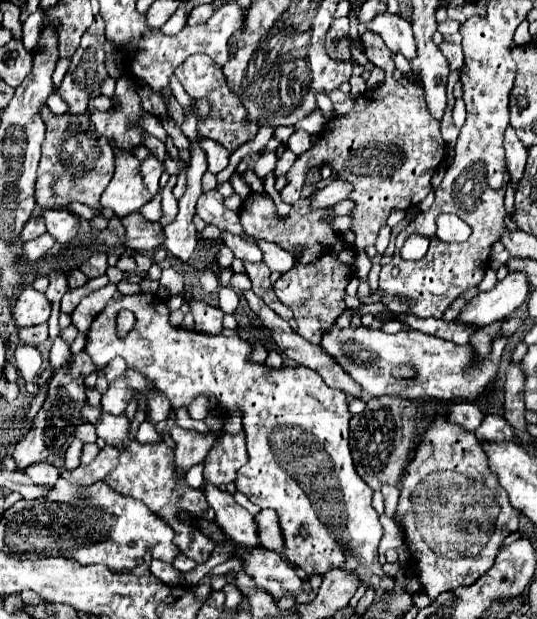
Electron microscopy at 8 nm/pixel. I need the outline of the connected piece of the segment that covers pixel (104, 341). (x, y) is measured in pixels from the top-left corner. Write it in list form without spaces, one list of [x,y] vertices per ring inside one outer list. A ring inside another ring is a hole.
[[[143,293],[143,297],[151,297],[151,301],[141,301],[141,309],[133,309],[133,313],[135,313],[135,317],[137,317],[137,325],[135,325],[135,329],[133,329],[125,339],[119,339],[117,333],[115,333],[115,317],[117,317],[117,313],[119,313],[119,309],[121,309],[117,301],[109,301],[109,303],[103,307],[103,311],[99,311],[99,313],[95,315],[95,319],[93,319],[93,323],[91,323],[91,329],[89,329],[89,333],[87,333],[85,353],[93,359],[93,363],[95,363],[95,367],[97,367],[97,375],[99,375],[99,379],[97,379],[97,391],[99,391],[99,393],[105,393],[105,391],[107,391],[107,385],[109,385],[107,379],[105,379],[105,375],[101,373],[101,369],[103,369],[111,359],[123,357],[123,359],[127,361],[127,367],[129,367],[129,369],[133,369],[133,371],[141,373],[143,377],[147,377],[147,381],[149,381],[157,391],[161,391],[161,393],[169,399],[173,411],[177,411],[177,409],[181,409],[181,407],[189,407],[189,403],[191,403],[195,397],[203,395],[203,397],[207,397],[207,399],[211,399],[211,397],[217,399],[217,405],[215,405],[215,409],[213,409],[215,415],[229,415],[229,417],[231,417],[231,415],[235,415],[235,413],[241,413],[243,431],[245,431],[245,439],[247,439],[249,463],[247,463],[243,469],[239,469],[237,489],[239,489],[243,495],[247,495],[251,503],[255,503],[255,505],[259,505],[259,507],[269,507],[269,509],[275,509],[275,511],[277,511],[279,523],[281,523],[281,529],[283,529],[283,537],[285,537],[285,555],[287,555],[287,559],[293,561],[295,565],[299,565],[305,573],[321,573],[321,575],[323,575],[323,573],[327,573],[329,569],[335,569],[335,567],[339,567],[339,569],[355,569],[355,571],[359,573],[361,581],[367,583],[369,587],[373,587],[373,589],[377,591],[377,597],[381,597],[385,591],[391,591],[391,589],[393,589],[393,579],[389,579],[389,577],[383,573],[383,569],[381,569],[381,565],[379,565],[379,561],[377,561],[377,547],[379,547],[379,541],[381,541],[381,535],[383,535],[383,527],[381,527],[381,523],[379,523],[379,513],[371,507],[371,495],[373,495],[373,491],[371,491],[371,487],[357,475],[355,465],[353,465],[353,459],[351,459],[351,451],[349,451],[349,419],[351,419],[351,413],[349,413],[349,409],[347,409],[347,395],[345,395],[343,391],[337,391],[337,389],[327,387],[327,385],[321,381],[319,373],[315,373],[313,369],[307,369],[307,367],[301,367],[301,365],[295,367],[295,369],[293,369],[293,367],[271,369],[267,363],[255,363],[255,361],[251,361],[253,345],[251,345],[249,341],[239,339],[239,337],[209,335],[209,333],[191,331],[191,329],[185,329],[185,327],[173,327],[173,325],[169,323],[169,307],[167,307],[167,303],[165,303],[165,301],[155,301],[157,295],[147,295],[147,293]],[[337,533],[345,533],[345,539],[341,541],[341,539],[337,537]]]

